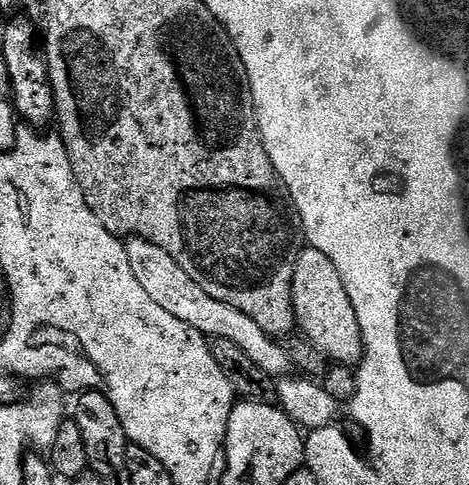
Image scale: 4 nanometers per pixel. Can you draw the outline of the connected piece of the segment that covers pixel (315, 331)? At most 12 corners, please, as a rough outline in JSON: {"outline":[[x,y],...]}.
{"outline":[[328,255],[296,259],[301,336],[351,367],[364,350],[352,299]]}

